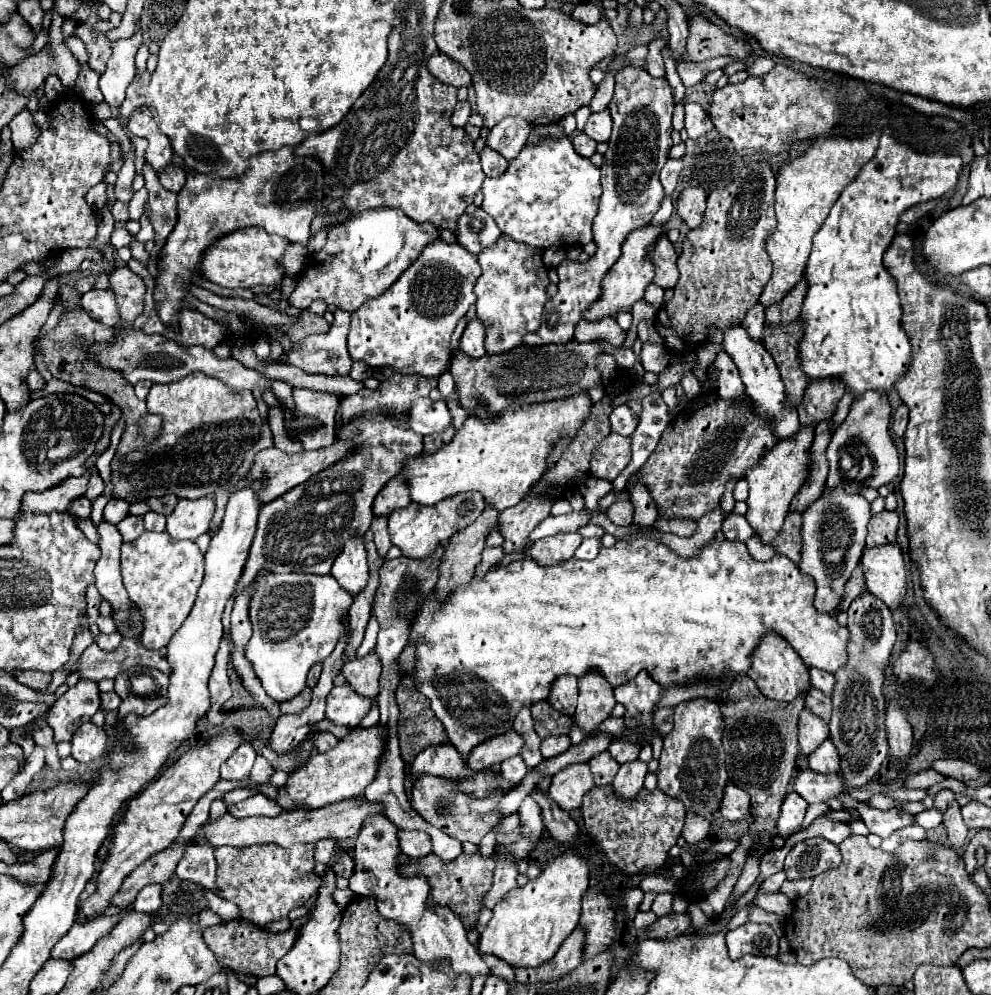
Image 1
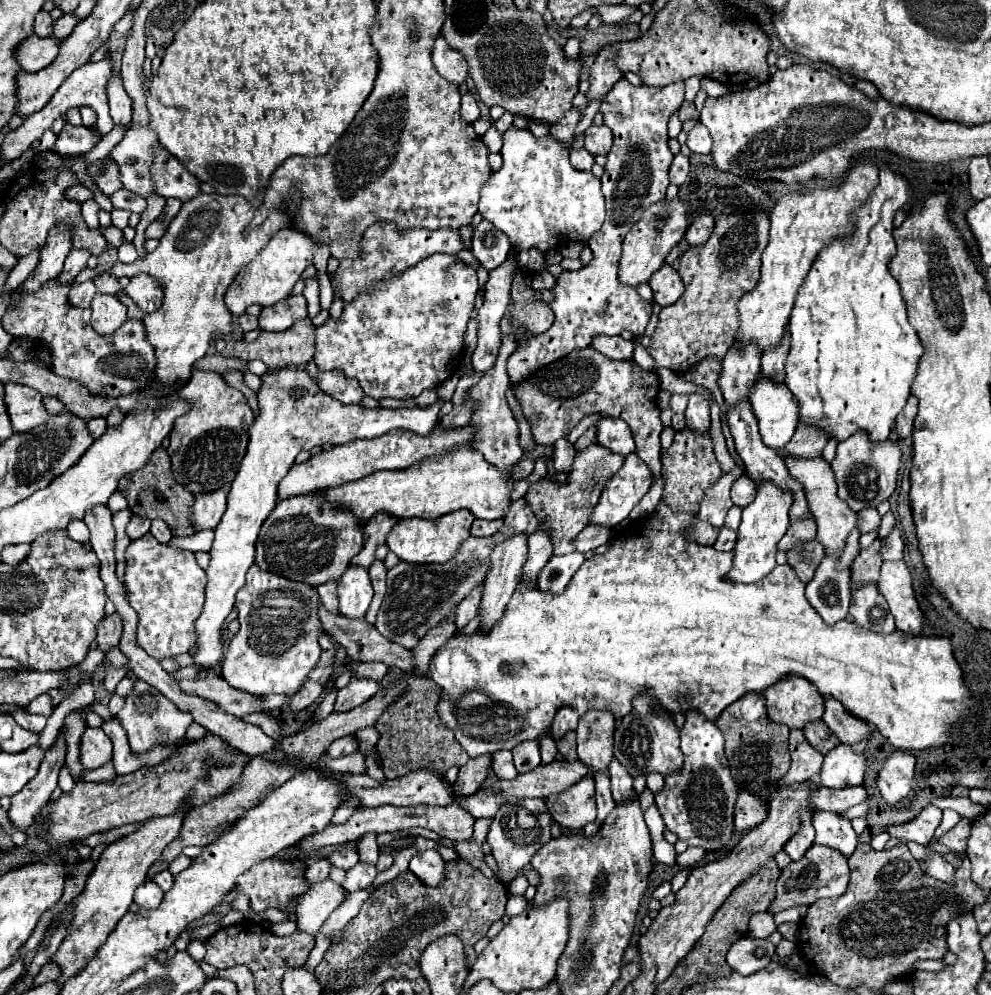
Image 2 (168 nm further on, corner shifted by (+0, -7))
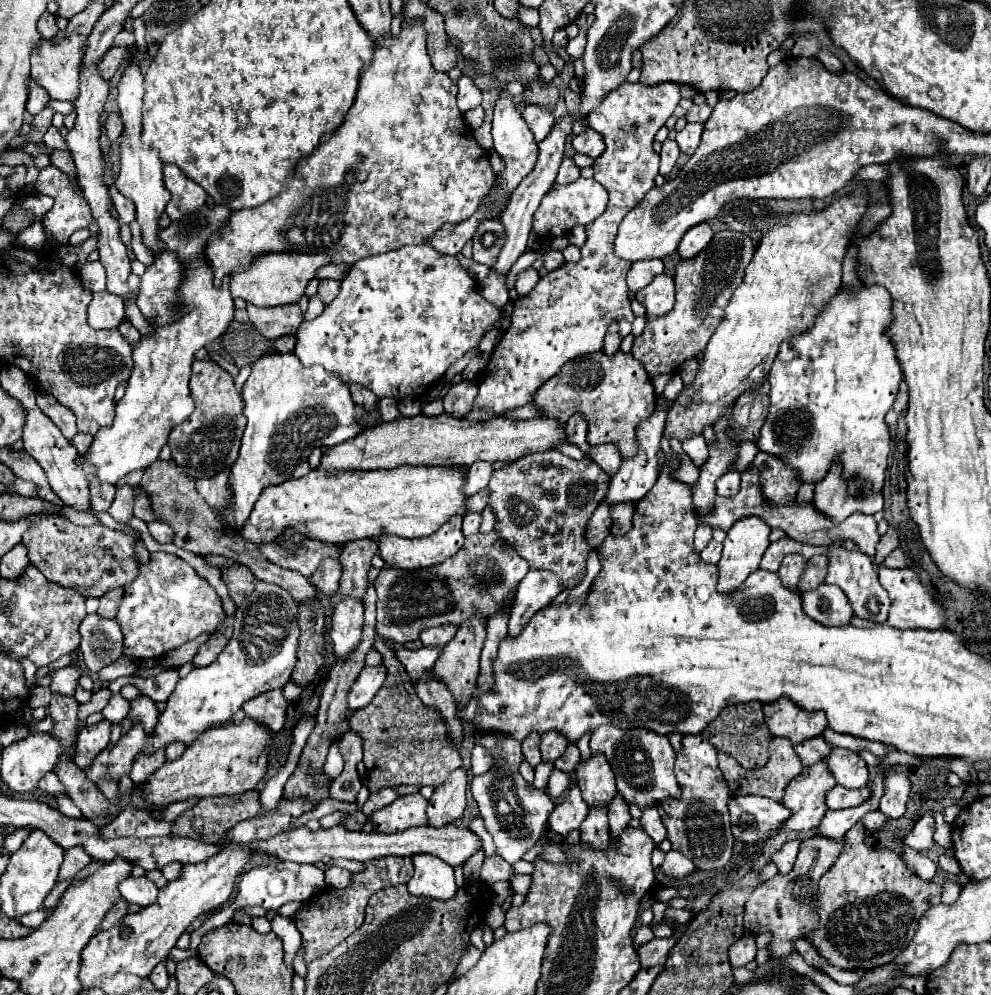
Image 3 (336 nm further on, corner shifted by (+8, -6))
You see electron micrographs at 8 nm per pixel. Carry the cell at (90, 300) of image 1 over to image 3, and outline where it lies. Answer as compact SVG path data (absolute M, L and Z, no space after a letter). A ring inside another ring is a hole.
M107 290L93 294L93 300L89 304L89 324L93 328L113 330L123 322L123 318L125 318L125 306L121 296L109 294Z

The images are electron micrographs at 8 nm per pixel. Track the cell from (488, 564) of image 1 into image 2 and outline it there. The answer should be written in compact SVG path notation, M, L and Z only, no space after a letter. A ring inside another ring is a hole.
M483 583L477 585L477 587L469 593L469 597L465 597L465 599L459 603L459 607L457 607L457 629L465 627L465 625L477 615L477 607L479 607L479 603L481 603L481 593L483 593Z

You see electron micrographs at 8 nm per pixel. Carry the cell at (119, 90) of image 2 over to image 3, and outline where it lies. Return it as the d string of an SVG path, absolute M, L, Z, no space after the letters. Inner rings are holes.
M109 114L107 120L105 120L105 132L107 132L107 138L109 140L117 140L123 132L123 124L121 124L121 118L119 114Z

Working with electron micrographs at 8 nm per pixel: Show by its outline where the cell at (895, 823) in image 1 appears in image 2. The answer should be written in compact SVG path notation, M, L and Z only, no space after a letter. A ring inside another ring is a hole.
M927 805L915 819L901 823L901 825L889 825L885 831L893 839L915 841L919 845L927 845L933 839L933 833L939 823L941 823L941 809Z

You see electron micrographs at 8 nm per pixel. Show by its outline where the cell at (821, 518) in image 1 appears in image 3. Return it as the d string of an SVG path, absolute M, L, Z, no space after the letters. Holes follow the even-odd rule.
M821 584L817 590L803 592L803 610L823 626L849 626L853 608L837 586Z

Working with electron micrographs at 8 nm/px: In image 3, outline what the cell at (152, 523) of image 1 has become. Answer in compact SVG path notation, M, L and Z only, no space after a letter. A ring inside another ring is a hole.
M159 520L151 522L151 524L149 524L149 532L151 532L151 536L153 536L159 544L169 544L169 542L173 542L173 528L171 528L169 524L165 524L165 522L159 522Z

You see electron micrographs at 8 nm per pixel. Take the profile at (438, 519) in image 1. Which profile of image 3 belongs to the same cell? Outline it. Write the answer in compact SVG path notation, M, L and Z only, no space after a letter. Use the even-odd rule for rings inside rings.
M451 516L449 522L445 522L437 532L431 536L422 538L403 538L395 535L383 535L379 537L379 554L385 560L387 566L399 568L399 570L417 570L417 568L429 568L437 566L443 560L457 554L457 550L463 546L463 532L461 532L461 516Z

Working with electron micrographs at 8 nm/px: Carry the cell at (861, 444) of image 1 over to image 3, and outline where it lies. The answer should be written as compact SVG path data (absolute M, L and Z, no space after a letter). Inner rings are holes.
M833 464L825 480L815 486L813 506L833 522L843 522L853 512L881 512L883 496L873 496L863 480L843 480L841 464Z

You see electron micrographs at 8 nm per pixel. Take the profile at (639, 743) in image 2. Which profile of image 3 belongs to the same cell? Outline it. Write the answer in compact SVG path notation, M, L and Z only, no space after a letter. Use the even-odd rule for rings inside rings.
M601 726L591 736L591 754L603 754L607 758L617 778L617 792L621 794L625 804L635 804L643 810L681 796L681 788L673 772L675 750L671 748L667 736L643 728L615 730L615 728Z

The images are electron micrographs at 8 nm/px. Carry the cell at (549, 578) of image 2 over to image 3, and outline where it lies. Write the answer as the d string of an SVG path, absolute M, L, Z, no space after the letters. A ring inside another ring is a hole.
M547 570L529 572L517 588L517 596L511 606L507 636L517 636L517 632L525 628L529 618L537 610L549 606L559 592L561 592L561 580L557 578L557 574Z

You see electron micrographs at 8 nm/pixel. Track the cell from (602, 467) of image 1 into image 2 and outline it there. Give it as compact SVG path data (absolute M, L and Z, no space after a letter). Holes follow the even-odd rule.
M591 445L585 451L575 455L567 485L553 483L549 479L541 479L531 485L525 499L539 519L547 519L547 531L551 533L551 539L553 539L553 555L567 555L575 551L571 541L587 525L587 517L593 505L599 501L605 481L609 481L609 477L613 477L613 473L617 473L621 465L623 465L623 459L619 453L613 453L605 449L603 445Z

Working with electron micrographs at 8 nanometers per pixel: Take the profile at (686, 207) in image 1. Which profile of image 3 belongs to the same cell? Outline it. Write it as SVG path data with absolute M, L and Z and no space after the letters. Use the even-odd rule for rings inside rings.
M703 222L703 224L697 224L695 228L691 228L691 230L683 236L683 240L681 240L677 252L679 252L679 256L681 256L683 260L689 260L689 258L697 256L697 254L711 242L711 238L713 238L711 226L705 224L705 222Z

